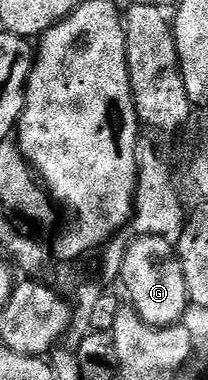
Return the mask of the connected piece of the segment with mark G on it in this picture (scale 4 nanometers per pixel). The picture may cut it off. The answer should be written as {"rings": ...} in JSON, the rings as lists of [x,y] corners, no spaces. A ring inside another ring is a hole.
{"rings":[[[148,236],[131,242],[123,258],[119,284],[125,287],[128,303],[137,311],[137,316],[156,328],[182,323],[186,319],[185,311],[191,308],[183,266],[177,257],[176,247],[166,237]]]}

